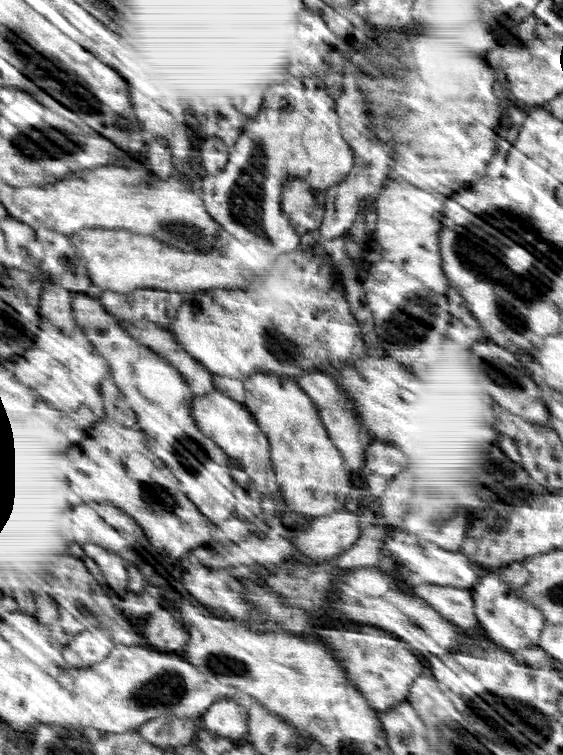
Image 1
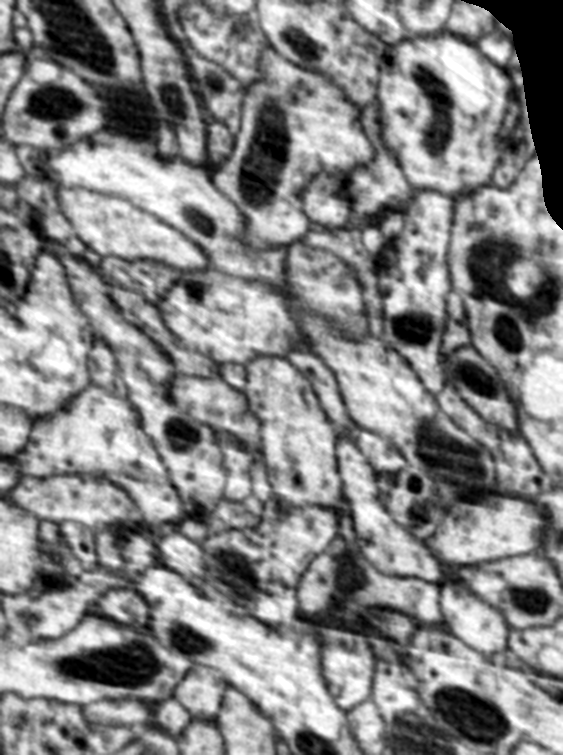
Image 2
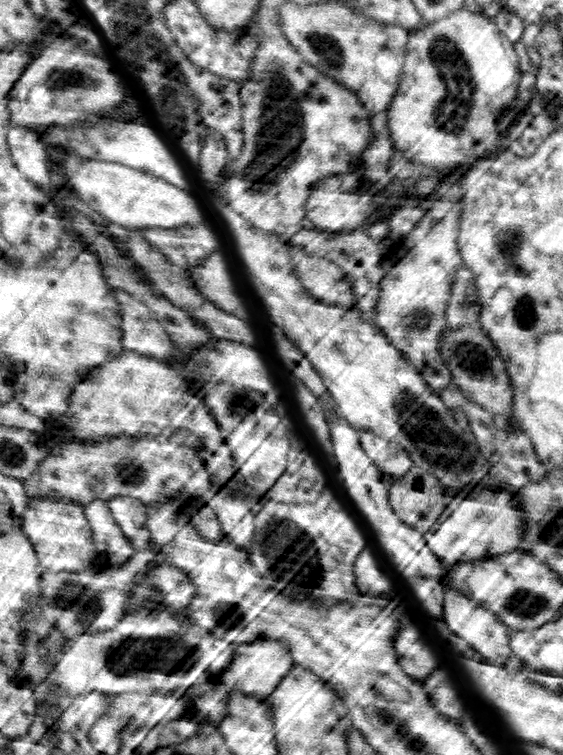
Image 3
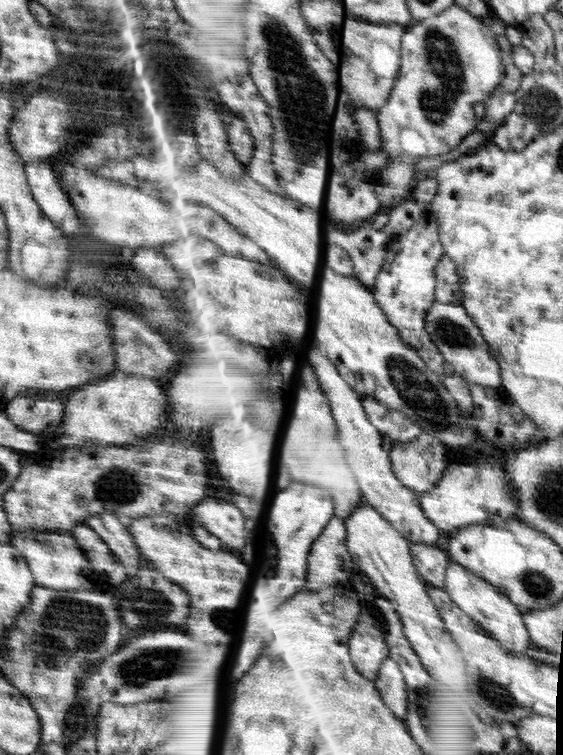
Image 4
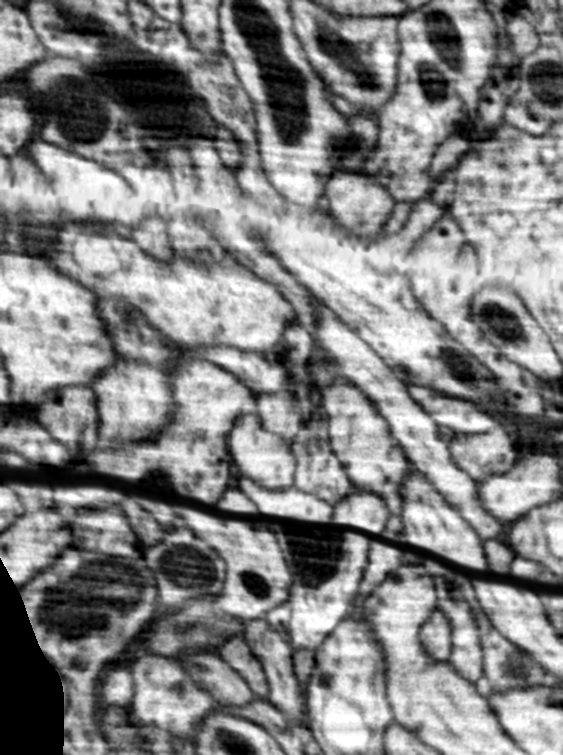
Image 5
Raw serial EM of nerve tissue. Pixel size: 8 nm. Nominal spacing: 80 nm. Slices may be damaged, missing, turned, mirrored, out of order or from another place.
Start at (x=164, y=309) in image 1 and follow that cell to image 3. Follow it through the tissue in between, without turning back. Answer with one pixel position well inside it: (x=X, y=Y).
(x=186, y=245)

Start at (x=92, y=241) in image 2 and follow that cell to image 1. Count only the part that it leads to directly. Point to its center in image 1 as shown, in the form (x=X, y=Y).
(x=296, y=130)

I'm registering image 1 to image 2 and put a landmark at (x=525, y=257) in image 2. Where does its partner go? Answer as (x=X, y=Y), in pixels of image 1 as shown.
(x=517, y=235)

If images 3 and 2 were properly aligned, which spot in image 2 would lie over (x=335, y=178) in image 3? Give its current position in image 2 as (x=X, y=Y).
(x=327, y=182)

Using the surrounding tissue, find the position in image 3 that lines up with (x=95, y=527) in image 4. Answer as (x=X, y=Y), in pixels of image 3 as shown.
(x=107, y=508)

